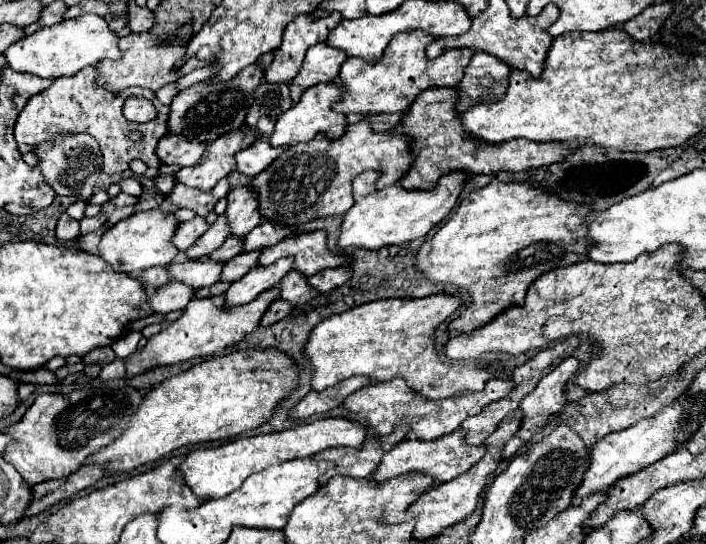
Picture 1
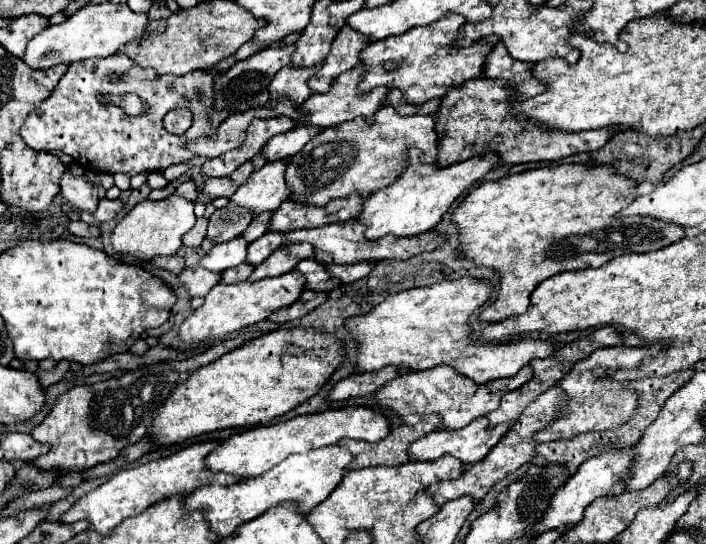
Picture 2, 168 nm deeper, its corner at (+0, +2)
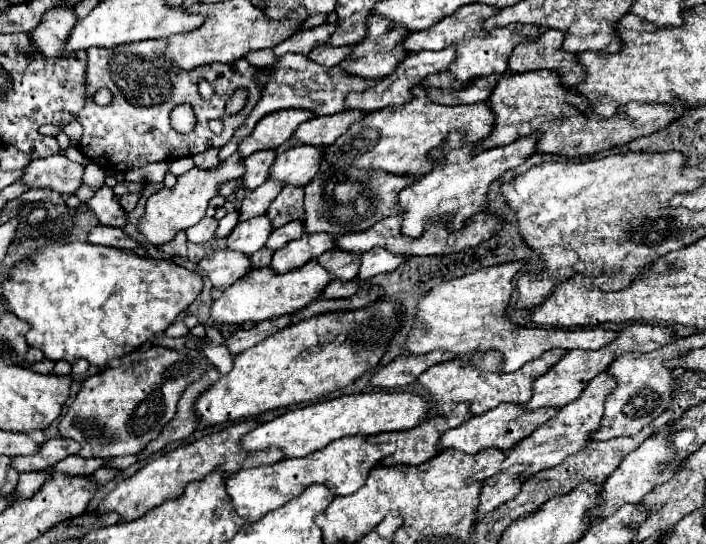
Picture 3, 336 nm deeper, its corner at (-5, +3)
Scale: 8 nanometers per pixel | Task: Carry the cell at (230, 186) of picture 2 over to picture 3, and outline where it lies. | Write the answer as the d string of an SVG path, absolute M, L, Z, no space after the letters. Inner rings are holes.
M262 150L262 152L254 152L254 156L248 156L244 160L246 162L244 164L246 172L242 176L244 188L248 188L248 190L258 188L266 180L268 168L274 162L274 158L276 158L276 152L272 152L272 150Z

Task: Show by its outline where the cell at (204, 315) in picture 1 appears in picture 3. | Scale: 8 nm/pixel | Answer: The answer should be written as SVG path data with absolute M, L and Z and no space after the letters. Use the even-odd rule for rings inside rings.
M310 260L302 268L290 270L286 274L274 274L270 268L250 270L246 276L242 276L238 282L234 282L230 288L226 288L218 300L212 302L208 322L240 326L248 320L262 322L262 320L298 312L298 310L306 308L312 300L316 300L330 280L332 280L332 276L328 272L324 272L324 268L320 264L316 264L316 260Z

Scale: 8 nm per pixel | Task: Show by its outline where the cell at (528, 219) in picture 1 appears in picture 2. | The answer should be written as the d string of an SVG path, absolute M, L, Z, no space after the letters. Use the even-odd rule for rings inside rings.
M557 165L527 169L523 173L515 173L491 183L481 183L471 189L467 199L457 207L453 215L453 221L457 223L461 241L465 245L465 257L477 265L485 265L501 273L501 291L495 303L483 309L481 319L497 323L507 317L525 313L533 289L551 275L585 267L601 267L617 255L657 251L683 239L685 229L681 225L651 217L623 217L623 221L617 217L617 211L627 207L637 197L635 189L637 183L631 177L619 175L609 165Z

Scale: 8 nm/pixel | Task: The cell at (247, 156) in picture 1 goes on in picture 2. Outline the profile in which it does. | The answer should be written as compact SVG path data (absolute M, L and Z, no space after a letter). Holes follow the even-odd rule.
M297 125L293 131L287 131L287 133L273 137L261 153L267 157L267 161L293 157L319 133L321 133L321 129L317 129L313 125Z

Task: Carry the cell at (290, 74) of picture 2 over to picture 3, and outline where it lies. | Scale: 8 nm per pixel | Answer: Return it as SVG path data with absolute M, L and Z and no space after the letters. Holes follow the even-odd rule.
M318 46L308 54L308 58L314 60L316 64L322 64L324 68L332 68L332 66L338 66L344 60L344 56L350 54L350 50L352 50L350 46L340 46L340 48Z

